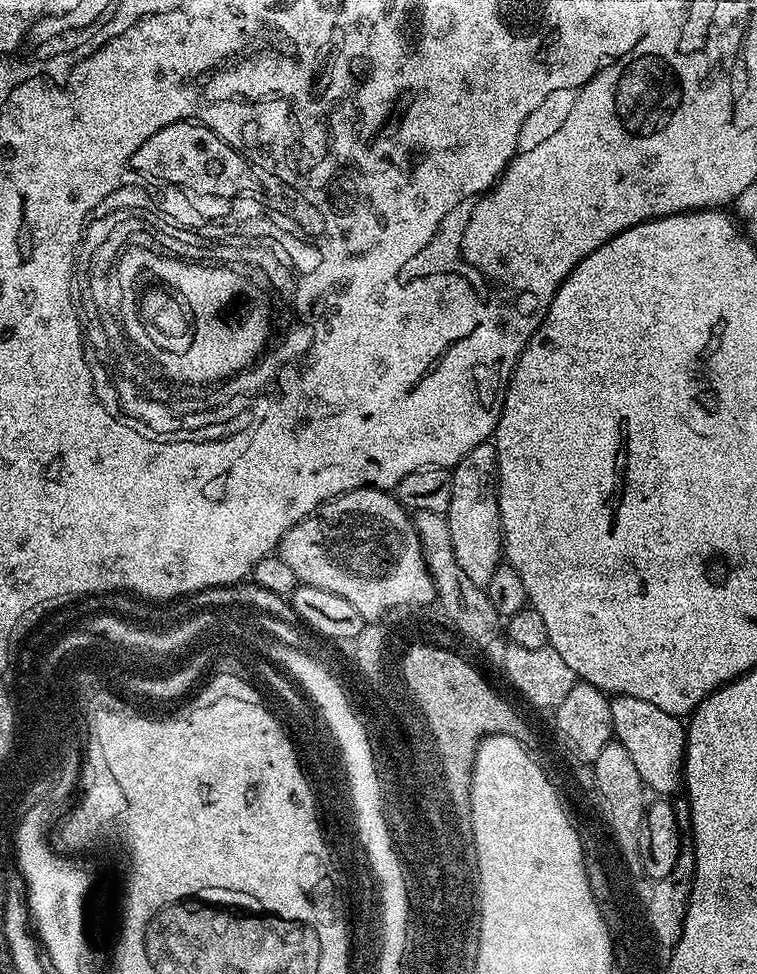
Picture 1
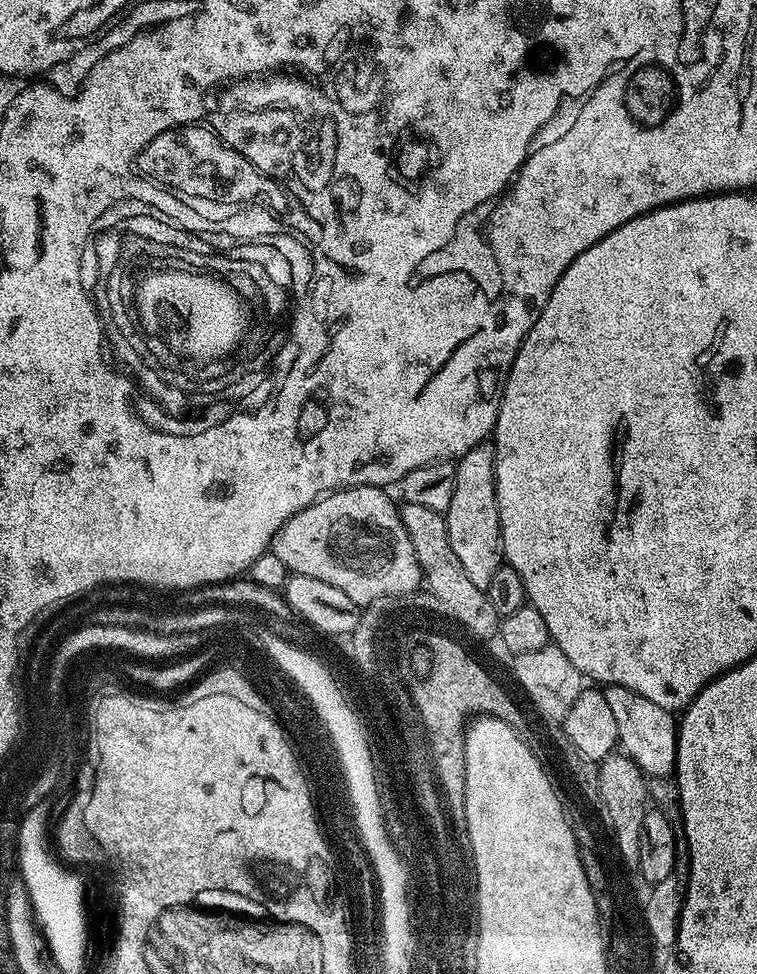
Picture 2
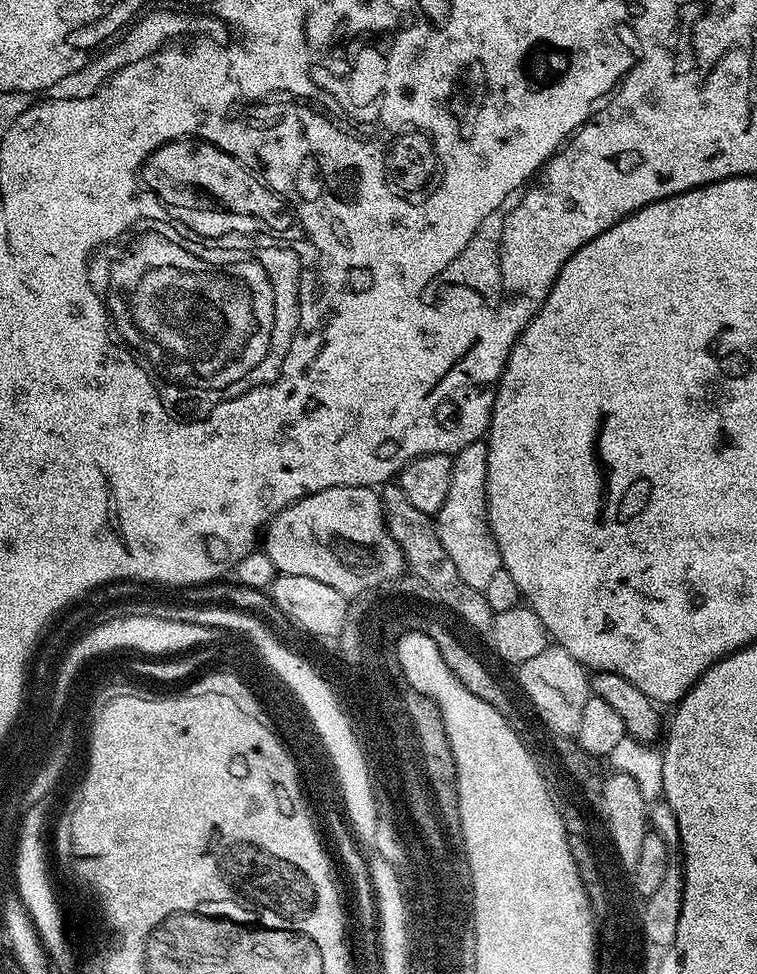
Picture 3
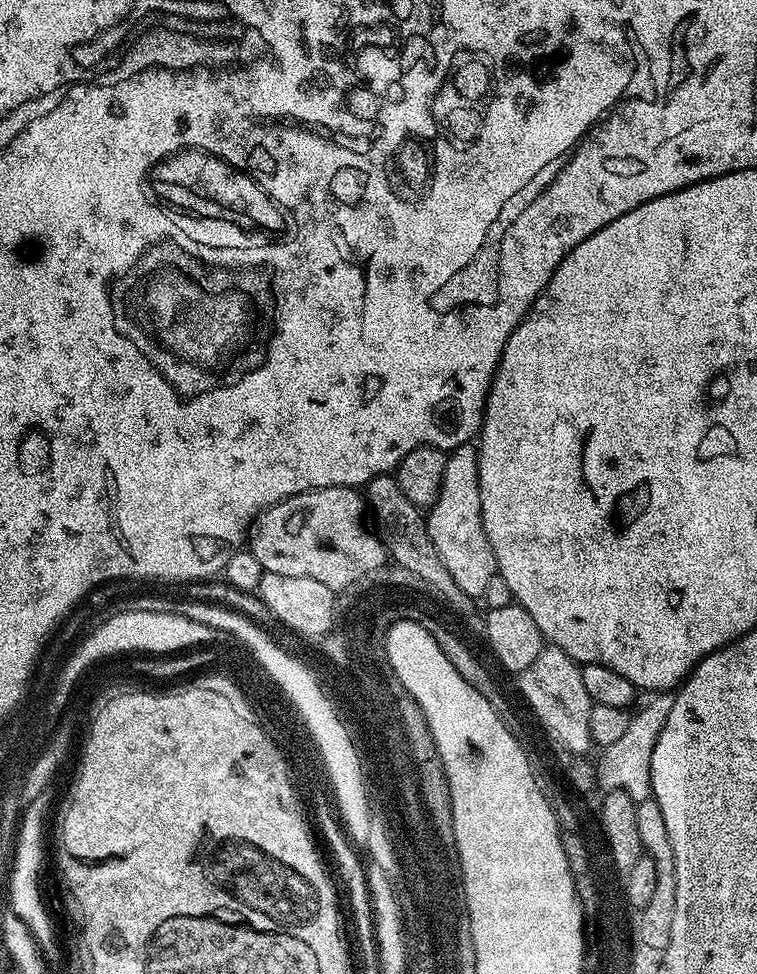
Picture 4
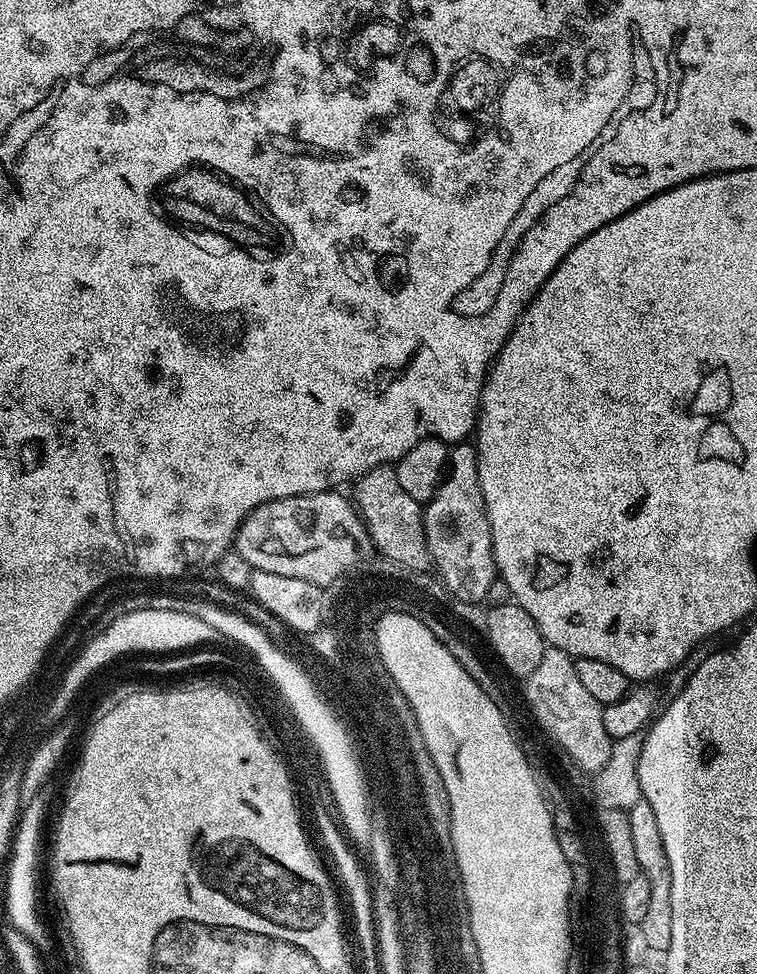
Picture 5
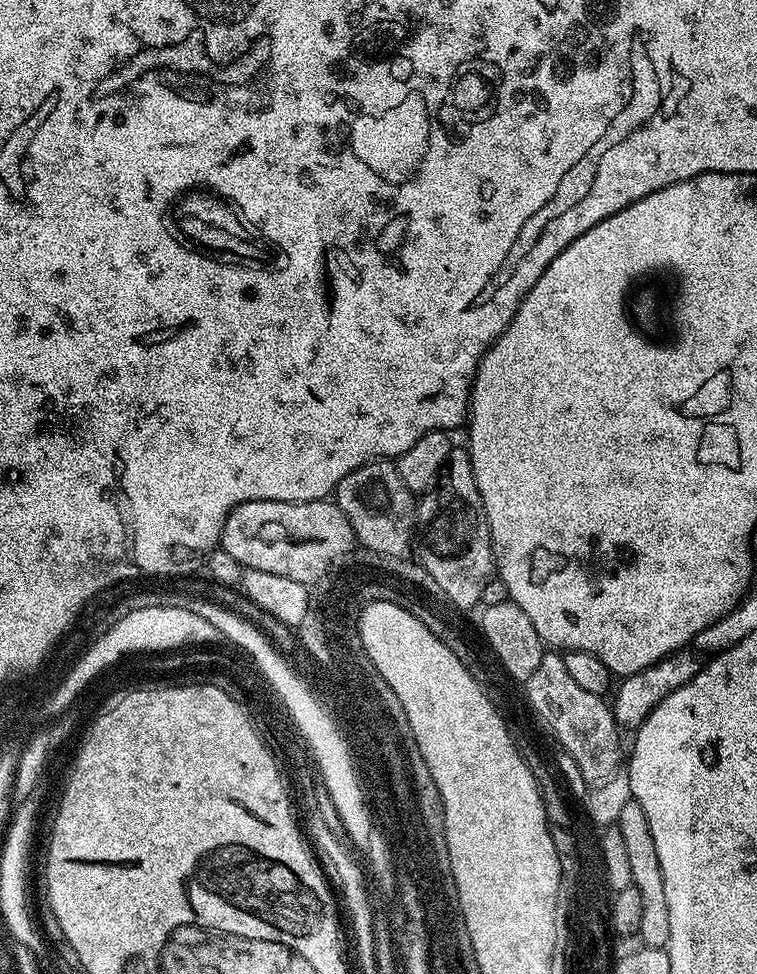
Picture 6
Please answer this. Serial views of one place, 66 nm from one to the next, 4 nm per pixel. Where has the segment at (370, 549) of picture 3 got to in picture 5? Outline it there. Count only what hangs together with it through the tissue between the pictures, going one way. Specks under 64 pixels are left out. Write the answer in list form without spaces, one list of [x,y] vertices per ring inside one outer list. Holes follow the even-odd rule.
[[[329,490],[315,492],[305,496],[278,498],[274,502],[266,502],[255,508],[249,516],[240,523],[236,531],[234,550],[250,562],[257,572],[283,574],[285,578],[302,578],[302,582],[318,585],[335,585],[343,572],[348,572],[364,556],[364,547],[369,547],[368,532],[364,528],[356,505],[352,503],[343,491]]]

